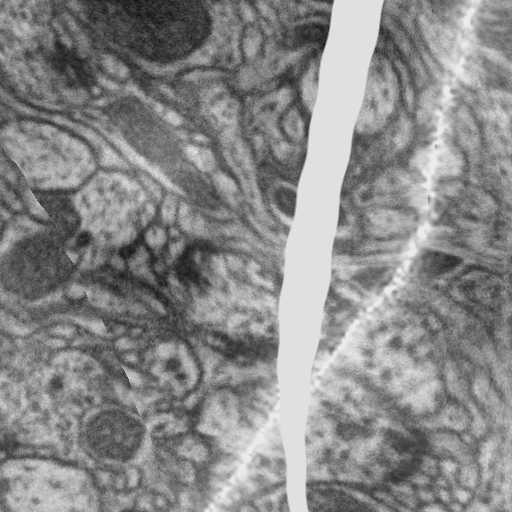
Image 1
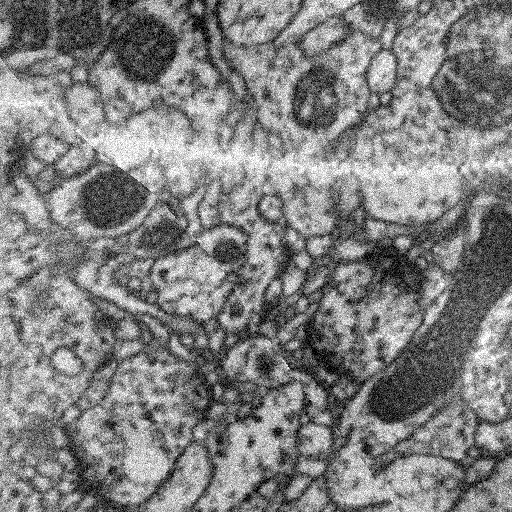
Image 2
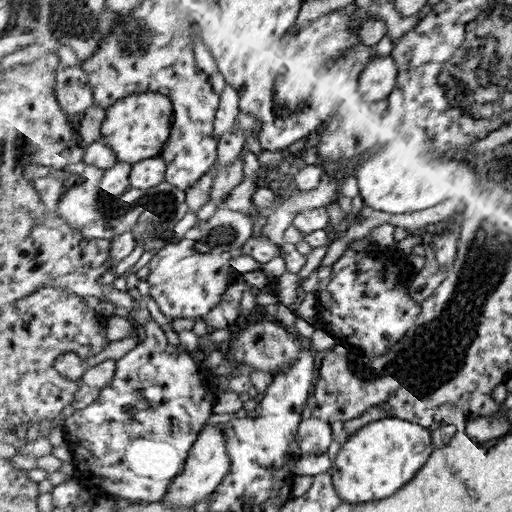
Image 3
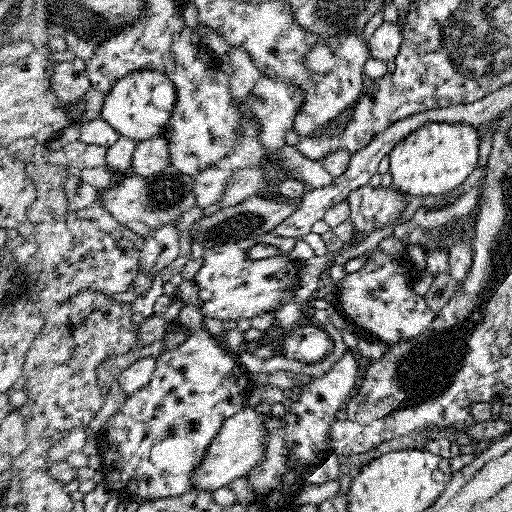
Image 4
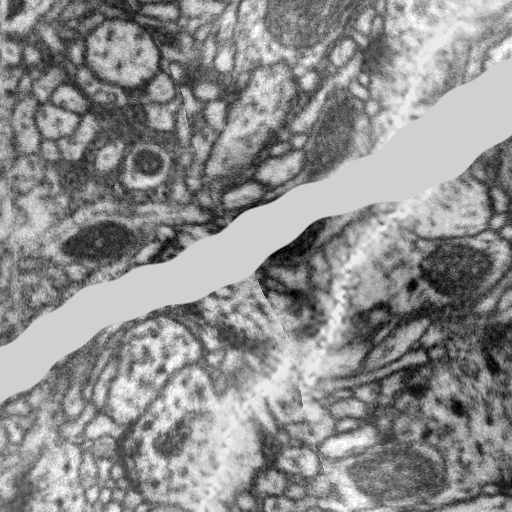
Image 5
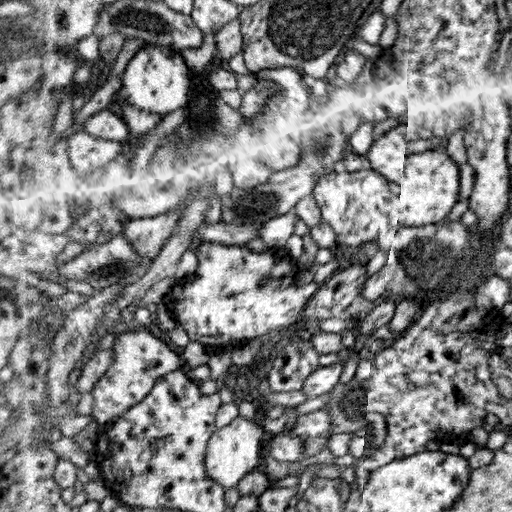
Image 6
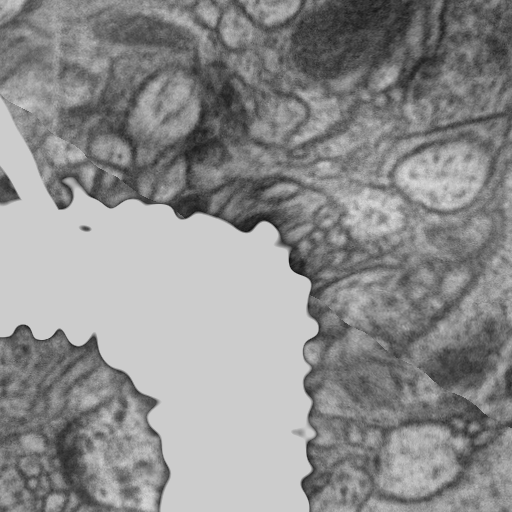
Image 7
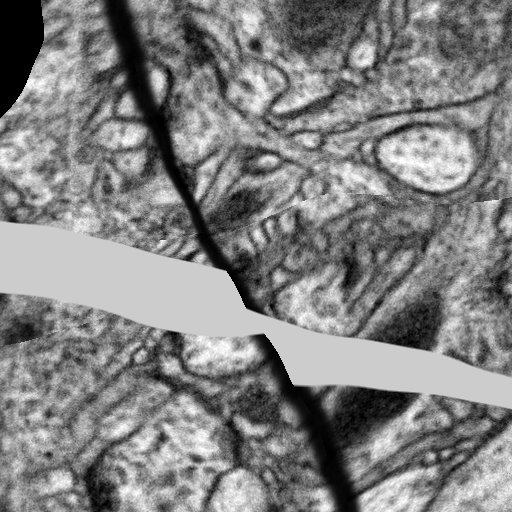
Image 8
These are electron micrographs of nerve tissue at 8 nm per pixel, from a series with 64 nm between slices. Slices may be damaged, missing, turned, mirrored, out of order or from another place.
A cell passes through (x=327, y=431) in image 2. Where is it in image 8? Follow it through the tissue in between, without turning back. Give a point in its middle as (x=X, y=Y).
(x=325, y=501)

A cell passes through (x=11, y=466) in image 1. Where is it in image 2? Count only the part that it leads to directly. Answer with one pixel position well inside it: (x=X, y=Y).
(x=401, y=499)

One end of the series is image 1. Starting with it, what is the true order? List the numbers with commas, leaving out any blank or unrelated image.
1, 5, 6, 7, 8, 4, 3, 2

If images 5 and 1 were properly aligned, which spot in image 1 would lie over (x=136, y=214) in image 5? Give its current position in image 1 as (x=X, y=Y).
(x=352, y=262)

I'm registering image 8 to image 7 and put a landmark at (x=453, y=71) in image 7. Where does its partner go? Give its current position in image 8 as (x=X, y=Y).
(x=420, y=57)

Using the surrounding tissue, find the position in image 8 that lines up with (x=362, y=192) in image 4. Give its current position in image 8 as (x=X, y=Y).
(x=342, y=166)

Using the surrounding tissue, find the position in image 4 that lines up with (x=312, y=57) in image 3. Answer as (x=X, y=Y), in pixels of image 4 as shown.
(x=326, y=10)

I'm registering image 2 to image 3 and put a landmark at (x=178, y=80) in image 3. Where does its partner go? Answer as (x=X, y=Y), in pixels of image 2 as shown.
(x=194, y=90)

